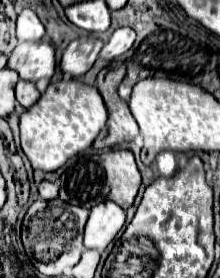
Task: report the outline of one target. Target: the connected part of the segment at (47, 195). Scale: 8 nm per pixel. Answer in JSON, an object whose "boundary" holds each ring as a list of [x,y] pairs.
{"boundary":[[[42,181],[39,184],[39,198],[43,200],[53,200],[53,198],[58,198],[60,186],[57,183]]]}

